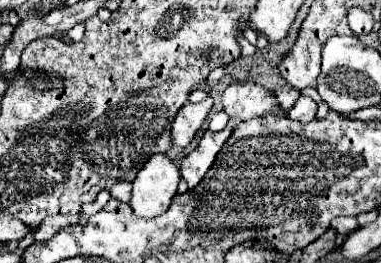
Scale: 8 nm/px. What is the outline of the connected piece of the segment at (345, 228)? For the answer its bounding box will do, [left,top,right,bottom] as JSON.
[331,217,359,239]

